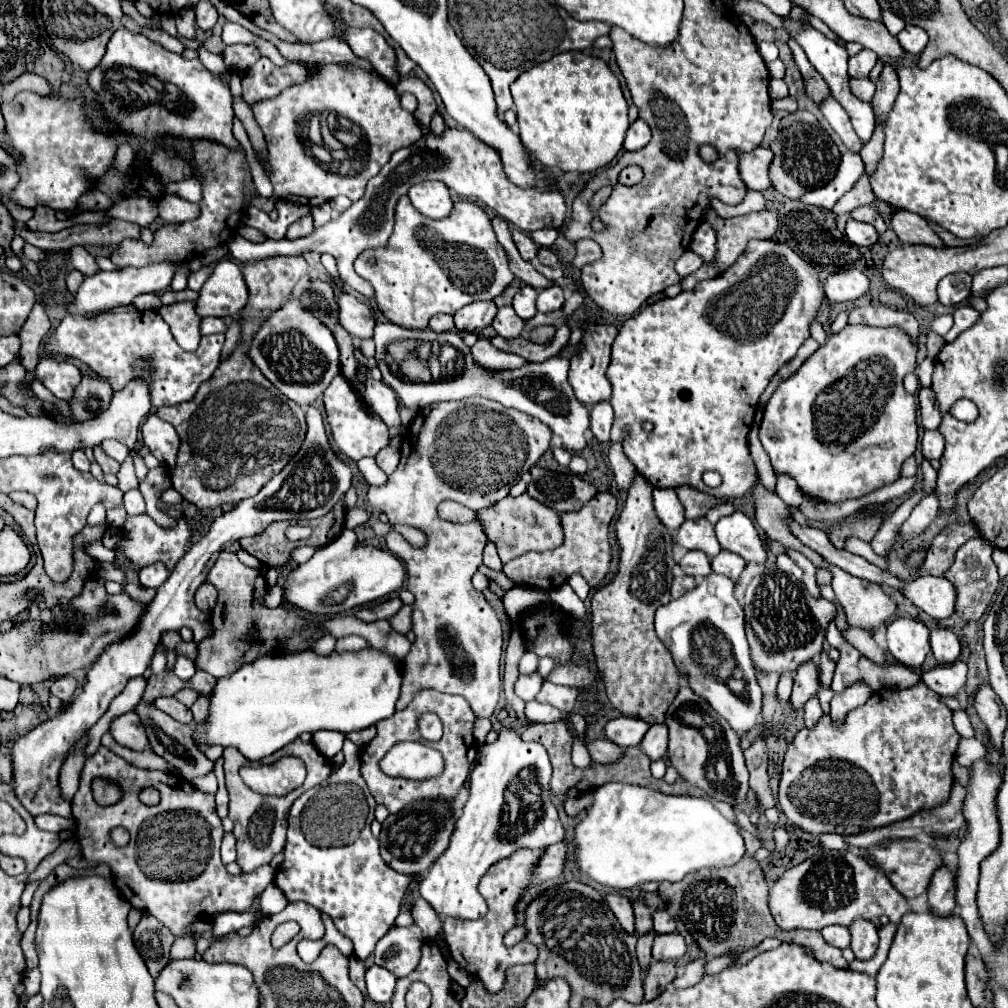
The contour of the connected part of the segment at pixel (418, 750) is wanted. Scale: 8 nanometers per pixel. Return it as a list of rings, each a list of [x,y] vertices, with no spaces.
[[[400,742],[382,758],[380,768],[390,776],[424,780],[442,774],[444,760],[440,752],[421,742]]]

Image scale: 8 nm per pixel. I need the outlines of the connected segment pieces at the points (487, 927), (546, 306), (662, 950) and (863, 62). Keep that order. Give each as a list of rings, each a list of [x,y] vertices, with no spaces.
[[[520,848],[512,856],[498,860],[496,864],[492,864],[488,868],[488,872],[482,876],[480,888],[478,888],[488,904],[488,916],[484,916],[480,920],[452,920],[452,918],[444,920],[442,934],[444,934],[448,948],[452,950],[454,960],[468,974],[476,976],[488,988],[488,992],[500,992],[504,988],[506,970],[510,966],[534,962],[538,956],[534,944],[530,944],[526,940],[518,942],[512,948],[506,948],[502,940],[504,940],[504,934],[516,926],[516,904],[522,898],[524,890],[534,882],[532,874],[534,874],[542,854],[544,854],[544,848],[538,848],[538,850]]]
[[[548,286],[544,290],[538,292],[538,300],[536,300],[536,306],[540,312],[554,312],[554,310],[560,310],[564,304],[564,292],[560,286]]]
[[[678,932],[656,934],[652,956],[656,960],[678,960],[686,954],[686,942]]]
[[[862,50],[860,54],[852,56],[848,60],[848,74],[852,78],[868,78],[870,70],[874,68],[878,56],[870,50]]]

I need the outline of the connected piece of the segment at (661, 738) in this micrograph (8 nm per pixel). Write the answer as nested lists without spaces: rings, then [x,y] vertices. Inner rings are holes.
[[[652,724],[642,740],[642,750],[650,760],[658,760],[668,750],[668,726],[666,724]]]

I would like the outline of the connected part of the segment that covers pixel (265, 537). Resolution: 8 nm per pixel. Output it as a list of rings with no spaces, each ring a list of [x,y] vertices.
[[[272,522],[262,534],[252,538],[240,538],[240,546],[256,556],[266,568],[282,568],[290,562],[290,552],[298,546],[286,540],[284,530],[288,522]]]

